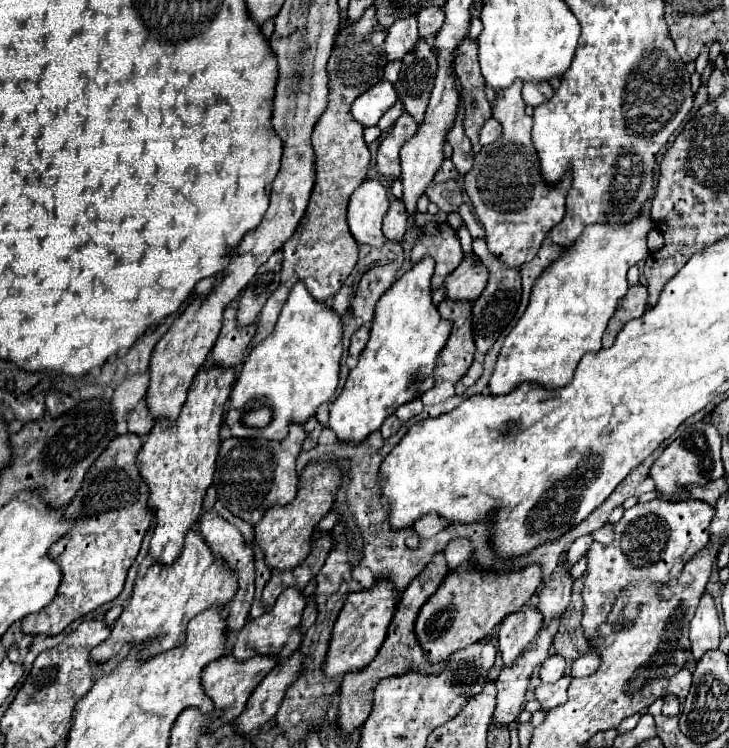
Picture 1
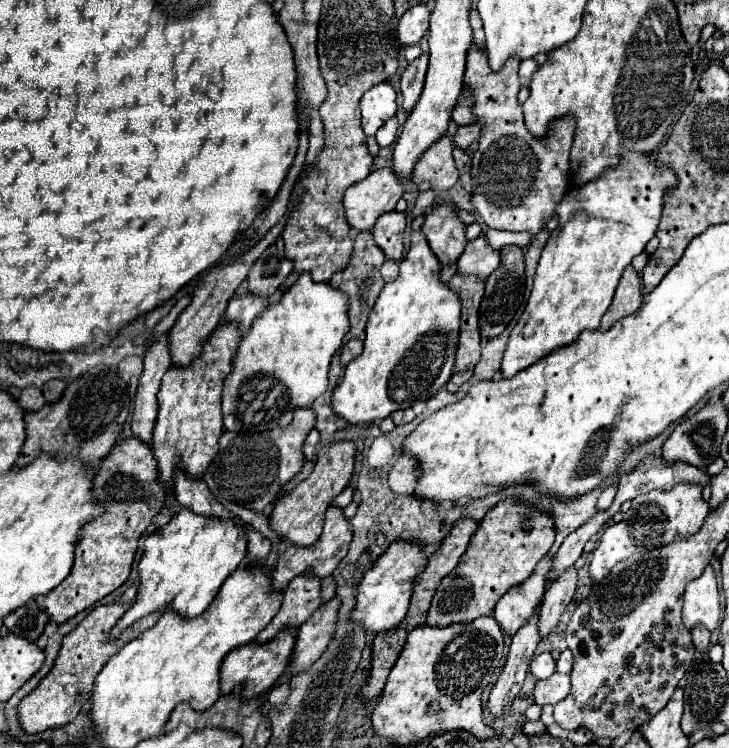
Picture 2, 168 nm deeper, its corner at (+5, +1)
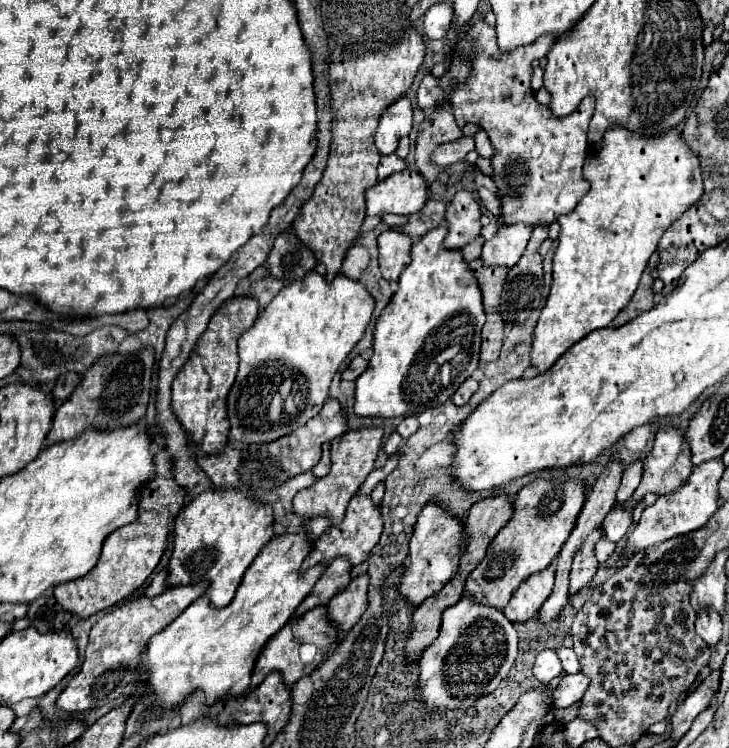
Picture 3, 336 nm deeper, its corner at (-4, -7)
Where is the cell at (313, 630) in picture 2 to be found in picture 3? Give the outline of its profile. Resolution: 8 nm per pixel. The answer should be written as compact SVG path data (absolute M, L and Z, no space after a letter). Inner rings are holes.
M356 576L342 592L338 592L328 606L328 618L338 626L348 630L356 624L366 610L368 600L368 576Z

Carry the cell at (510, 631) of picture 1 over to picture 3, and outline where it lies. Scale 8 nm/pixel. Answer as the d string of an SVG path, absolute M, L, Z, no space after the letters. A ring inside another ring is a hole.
M554 564L544 568L542 572L536 572L534 576L526 578L522 586L514 592L508 606L504 608L504 614L512 622L526 622L530 620L538 608L546 602L554 586Z

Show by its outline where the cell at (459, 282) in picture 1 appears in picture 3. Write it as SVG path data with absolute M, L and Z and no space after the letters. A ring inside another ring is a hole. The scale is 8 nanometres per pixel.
M528 224L502 226L498 230L498 234L484 244L482 262L484 264L502 264L502 266L512 268L520 260L526 244L530 240L530 234L532 234L532 228Z

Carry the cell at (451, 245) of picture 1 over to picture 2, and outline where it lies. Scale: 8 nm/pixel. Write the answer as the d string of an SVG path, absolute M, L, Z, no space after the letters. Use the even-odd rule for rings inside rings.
M439 204L421 226L433 254L441 262L441 266L453 264L463 252L465 240L465 224L455 218L451 204Z

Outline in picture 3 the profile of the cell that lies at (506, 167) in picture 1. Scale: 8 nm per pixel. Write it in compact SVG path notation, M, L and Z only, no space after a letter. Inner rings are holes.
M478 20L468 28L466 40L462 40L454 48L454 54L470 60L472 72L468 80L450 94L452 112L460 128L474 122L488 132L492 146L496 148L496 156L492 158L494 182L502 194L502 218L508 224L524 222L524 224L536 226L538 222L546 224L546 220L558 220L558 216L570 212L578 204L578 200L588 192L588 186L590 186L582 176L582 164L588 152L586 134L588 134L588 122L594 112L594 96L586 96L580 108L570 116L558 118L546 106L536 102L534 90L530 88L530 74L532 74L530 60L544 58L552 48L552 44L554 44L552 36L542 36L542 40L536 40L526 48L516 48L514 52L510 52L510 56L506 56L504 52L498 52L494 26L490 26L484 20Z

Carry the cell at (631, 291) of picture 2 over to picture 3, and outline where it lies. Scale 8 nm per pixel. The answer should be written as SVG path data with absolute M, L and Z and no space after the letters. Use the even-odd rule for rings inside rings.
M646 268L644 274L642 274L642 280L640 280L640 286L634 294L634 298L630 300L630 304L614 318L612 326L624 326L626 322L634 320L636 316L640 316L642 312L648 312L650 308L654 308L654 292L652 292L652 282L654 282L654 276L652 276L652 270Z

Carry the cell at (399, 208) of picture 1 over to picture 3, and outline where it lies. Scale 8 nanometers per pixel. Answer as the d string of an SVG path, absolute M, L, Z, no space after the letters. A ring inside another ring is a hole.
M390 228L378 236L380 272L388 282L396 282L400 272L410 264L410 248L412 238L400 230Z

